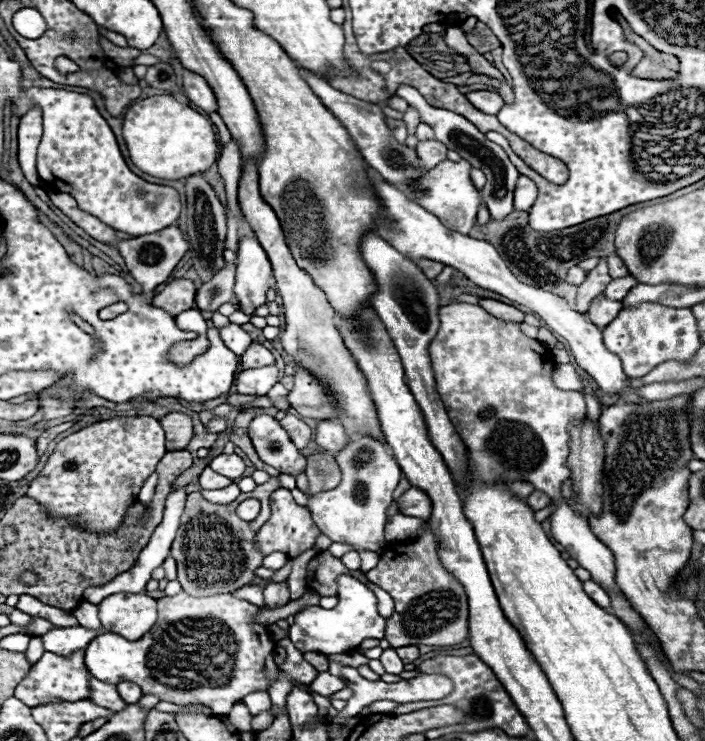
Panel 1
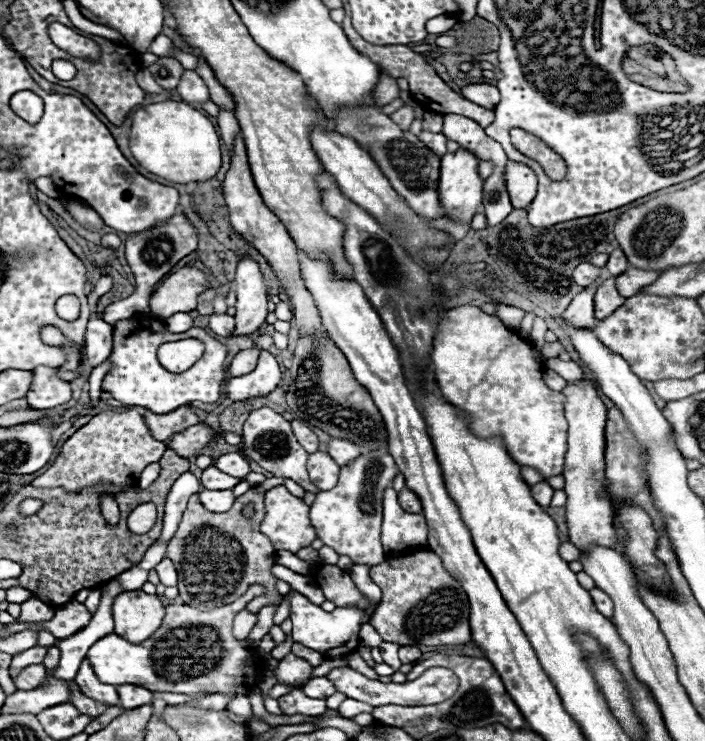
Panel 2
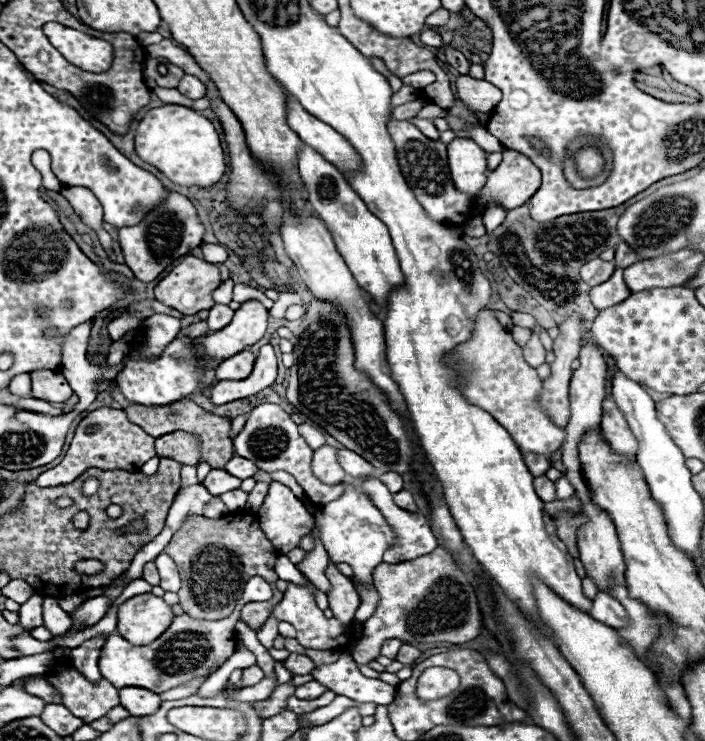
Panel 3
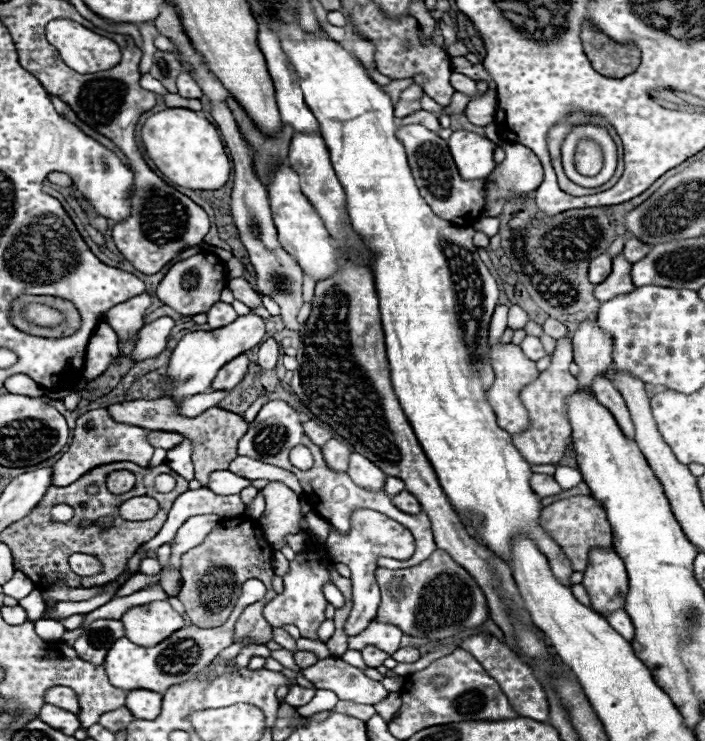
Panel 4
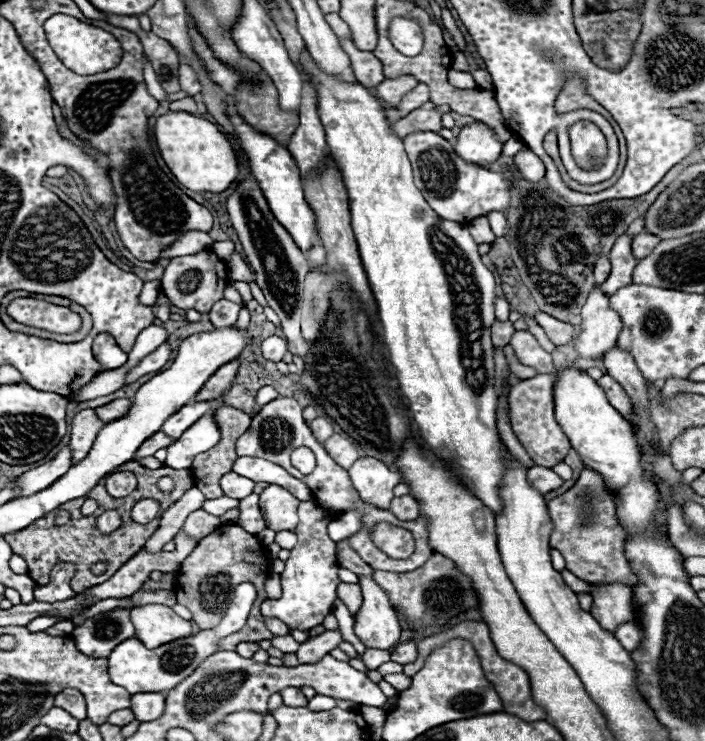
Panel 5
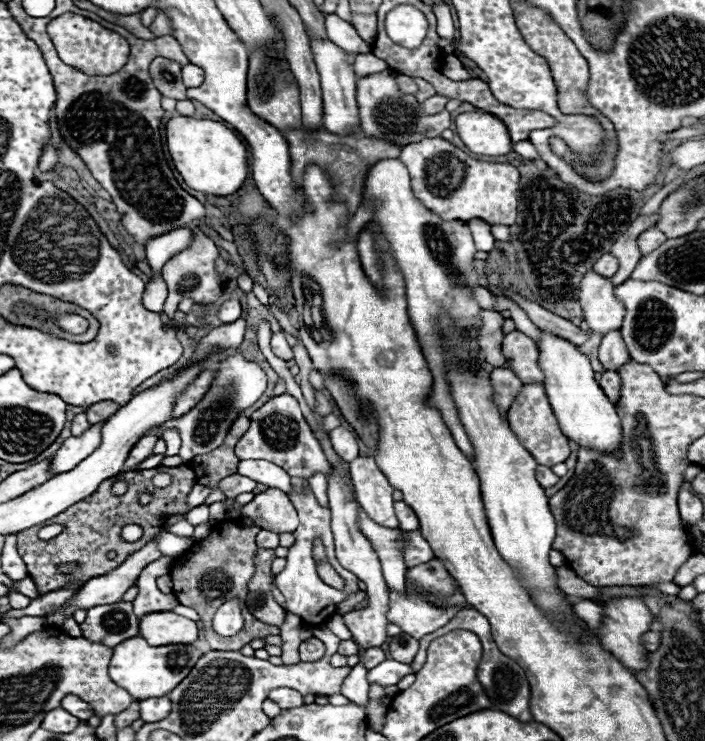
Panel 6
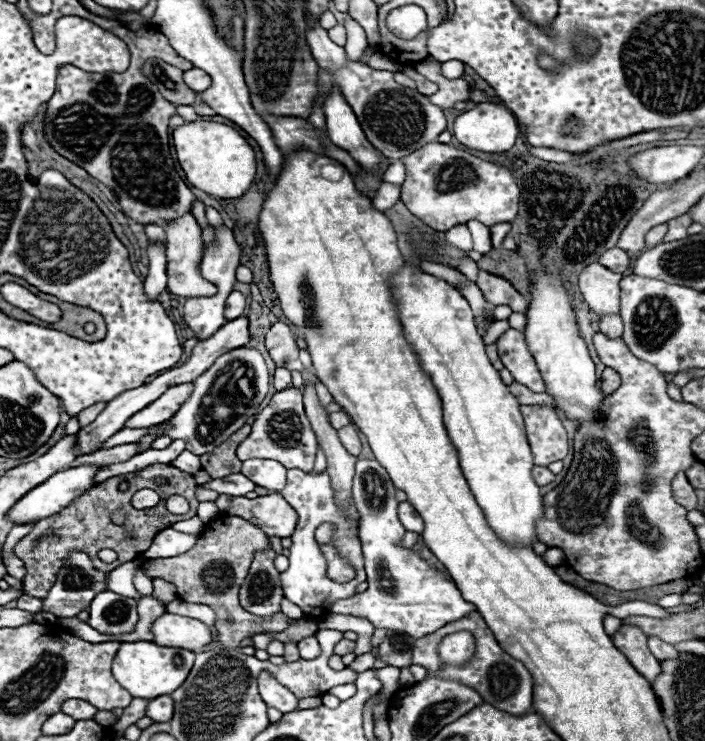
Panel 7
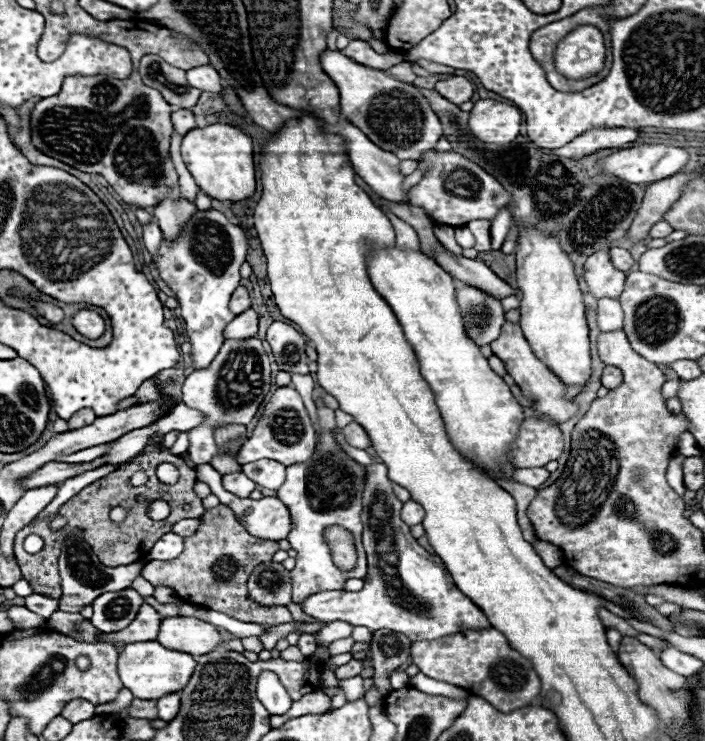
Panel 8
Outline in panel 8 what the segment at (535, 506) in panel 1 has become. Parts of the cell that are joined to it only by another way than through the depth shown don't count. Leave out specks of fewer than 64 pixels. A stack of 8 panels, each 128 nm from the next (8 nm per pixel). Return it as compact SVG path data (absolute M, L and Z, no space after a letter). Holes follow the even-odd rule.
M518 468L516 470L516 482L532 486L532 488L540 488L548 476L550 472L544 468Z

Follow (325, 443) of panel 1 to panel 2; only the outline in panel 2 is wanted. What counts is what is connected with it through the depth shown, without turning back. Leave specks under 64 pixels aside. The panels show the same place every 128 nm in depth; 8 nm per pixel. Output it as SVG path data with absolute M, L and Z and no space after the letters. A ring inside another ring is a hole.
M332 438L332 442L328 444L328 454L336 460L338 466L344 466L344 464L350 464L352 460L356 460L356 456L360 456L360 448L352 442Z

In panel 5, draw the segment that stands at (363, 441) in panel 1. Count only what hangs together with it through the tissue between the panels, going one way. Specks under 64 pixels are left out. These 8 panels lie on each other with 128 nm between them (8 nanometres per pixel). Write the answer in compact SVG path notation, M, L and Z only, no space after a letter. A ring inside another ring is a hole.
M384 522L378 524L372 530L372 540L391 558L408 558L414 552L412 534L398 526L390 526ZM324 632L316 638L308 638L306 642L300 644L296 656L300 664L316 664L320 658L324 658L332 648L336 648L342 642L340 632Z

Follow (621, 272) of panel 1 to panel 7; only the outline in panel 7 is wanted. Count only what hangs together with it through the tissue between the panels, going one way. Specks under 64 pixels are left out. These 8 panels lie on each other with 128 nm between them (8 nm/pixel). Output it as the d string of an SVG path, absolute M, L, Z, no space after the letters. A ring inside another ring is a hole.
M662 224L662 226L656 226L656 228L652 228L652 230L650 230L648 234L646 234L646 246L648 246L648 248L652 248L652 246L660 244L666 232L668 232L668 226L666 226L666 224Z

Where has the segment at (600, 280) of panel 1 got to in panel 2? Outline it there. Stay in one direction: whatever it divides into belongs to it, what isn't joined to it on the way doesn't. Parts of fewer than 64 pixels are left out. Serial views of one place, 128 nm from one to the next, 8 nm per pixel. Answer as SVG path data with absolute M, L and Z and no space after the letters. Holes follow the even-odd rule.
M598 284L588 286L584 292L580 292L578 296L574 296L572 304L566 308L566 312L562 314L562 318L572 324L574 328L592 328L596 318L594 318L594 292L596 292Z

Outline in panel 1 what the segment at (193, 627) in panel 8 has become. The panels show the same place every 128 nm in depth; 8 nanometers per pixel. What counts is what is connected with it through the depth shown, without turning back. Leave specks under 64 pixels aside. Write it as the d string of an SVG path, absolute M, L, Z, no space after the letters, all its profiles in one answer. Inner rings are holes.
M114 594L100 602L98 616L108 632L140 640L156 624L156 600L148 594Z

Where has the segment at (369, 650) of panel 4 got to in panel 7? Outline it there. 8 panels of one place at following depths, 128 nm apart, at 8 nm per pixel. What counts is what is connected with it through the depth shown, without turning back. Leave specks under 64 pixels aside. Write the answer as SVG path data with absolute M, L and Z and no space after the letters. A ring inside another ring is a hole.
M368 652L368 654L362 654L362 656L356 656L356 660L348 666L348 668L352 668L354 672L364 672L364 670L368 670L368 668L372 668L372 664L374 664L374 660L376 660L376 656L372 654L372 652Z

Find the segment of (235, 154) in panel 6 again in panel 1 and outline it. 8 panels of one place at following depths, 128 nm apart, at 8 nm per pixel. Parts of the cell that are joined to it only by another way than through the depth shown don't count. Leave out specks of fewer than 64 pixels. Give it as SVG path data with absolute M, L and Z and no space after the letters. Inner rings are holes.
M152 96L134 106L124 114L124 140L132 162L146 174L164 180L182 180L194 174L206 172L218 160L218 142L212 122L192 110L174 96Z

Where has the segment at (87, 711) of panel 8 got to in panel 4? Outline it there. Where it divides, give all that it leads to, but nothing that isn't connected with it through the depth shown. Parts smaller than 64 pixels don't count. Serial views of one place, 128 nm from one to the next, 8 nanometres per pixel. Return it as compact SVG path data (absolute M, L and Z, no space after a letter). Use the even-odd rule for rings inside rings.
M50 688L44 696L44 700L48 704L54 704L58 708L64 708L72 714L78 714L80 708L78 708L78 700L76 700L76 692L72 692L70 688Z

